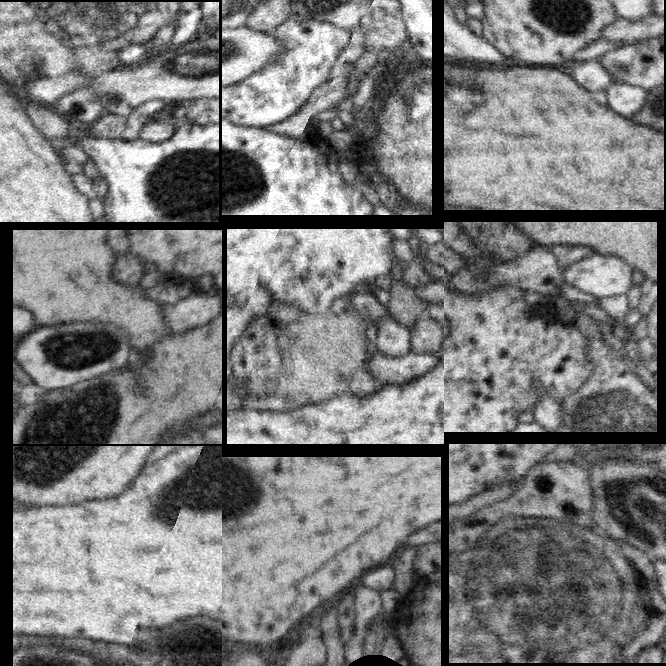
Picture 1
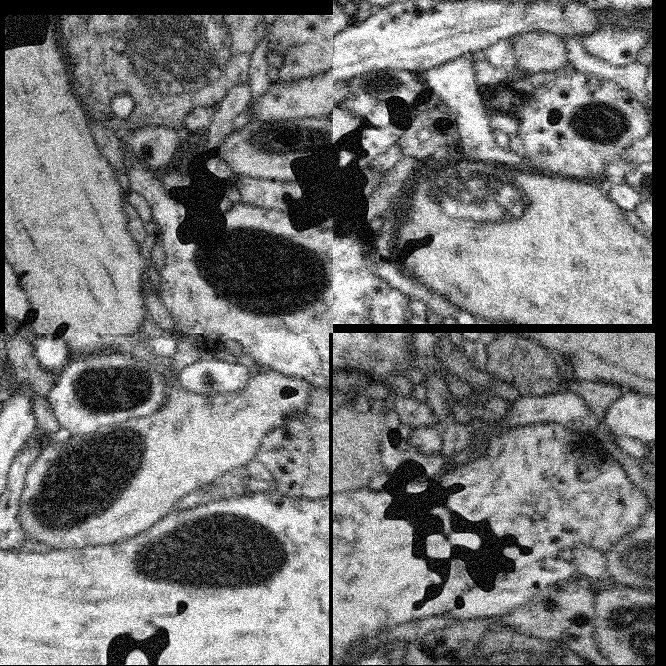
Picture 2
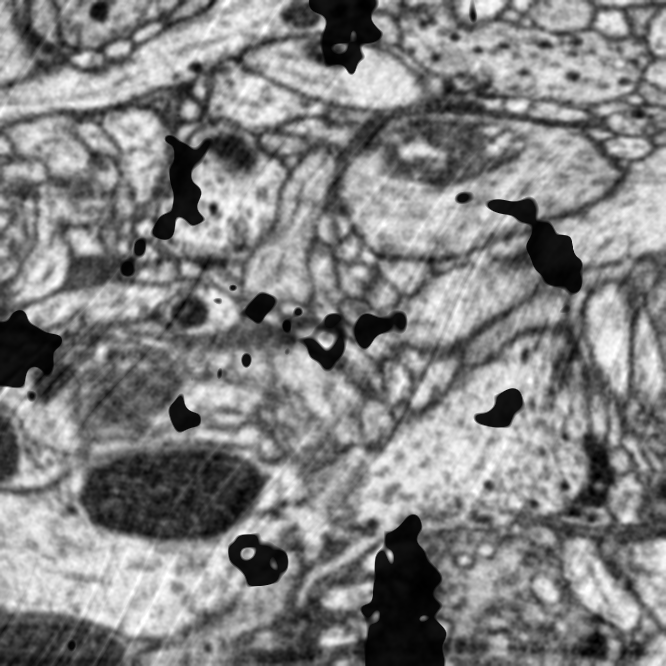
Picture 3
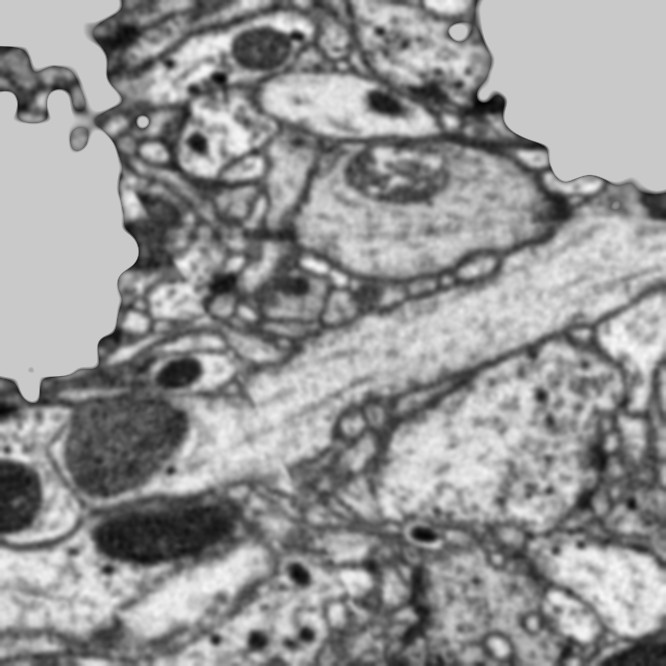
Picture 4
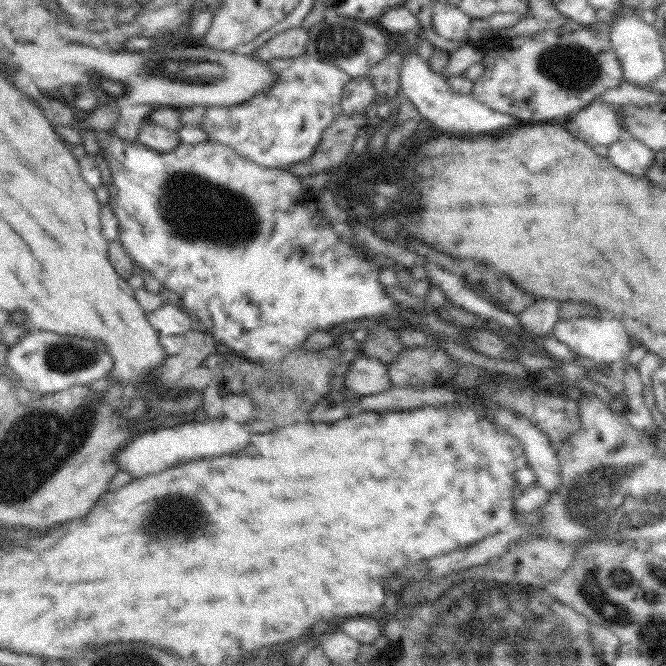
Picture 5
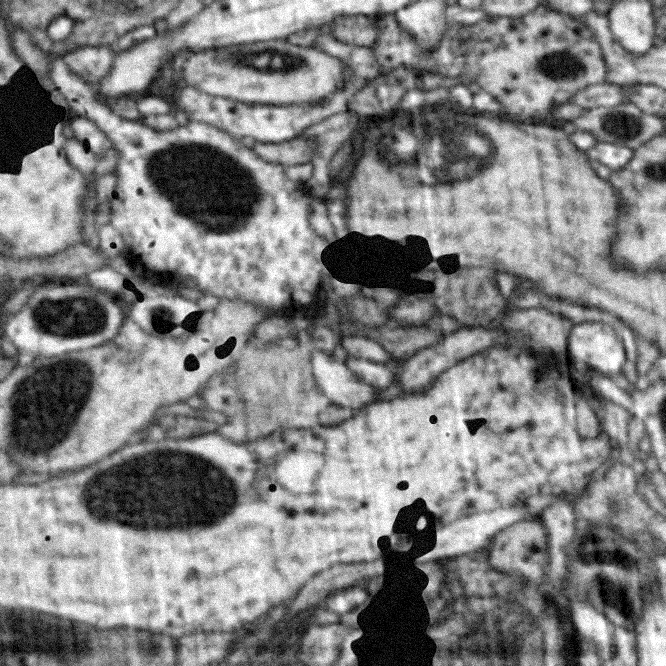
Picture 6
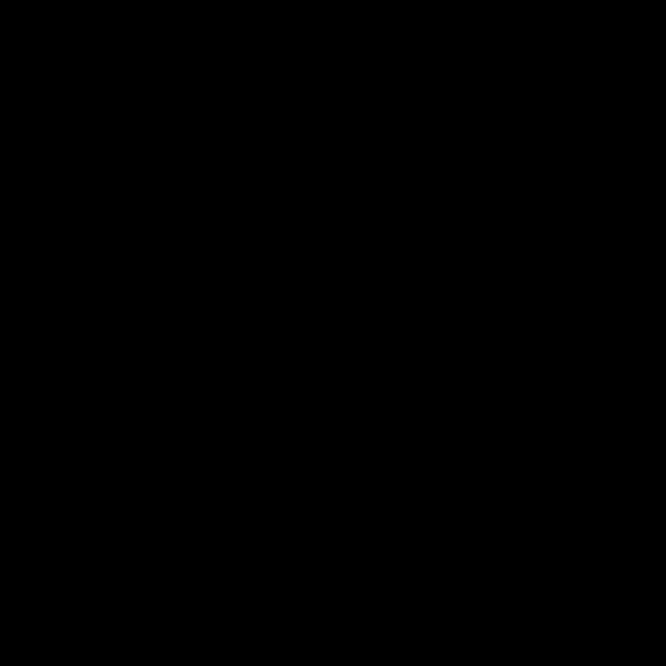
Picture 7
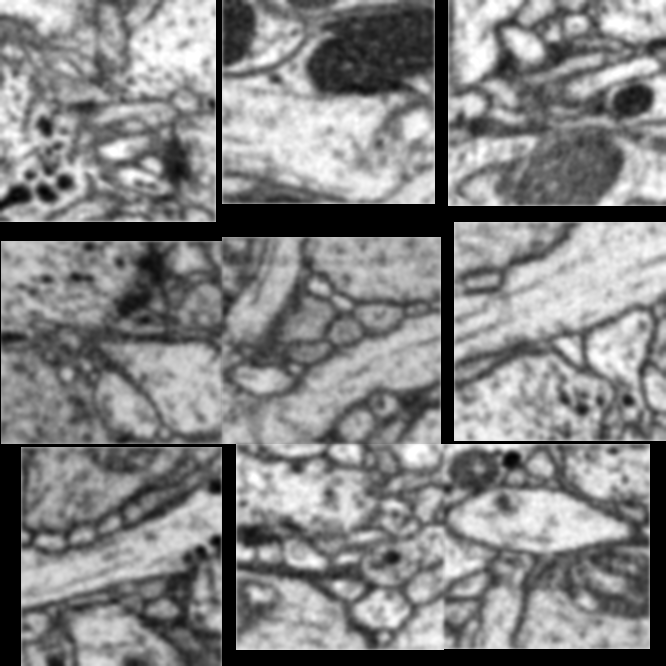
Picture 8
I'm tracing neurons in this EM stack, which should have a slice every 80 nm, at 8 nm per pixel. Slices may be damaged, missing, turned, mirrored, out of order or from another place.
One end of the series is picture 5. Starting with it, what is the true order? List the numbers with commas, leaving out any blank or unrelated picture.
5, 1, 2, 6, 3, 8, 4

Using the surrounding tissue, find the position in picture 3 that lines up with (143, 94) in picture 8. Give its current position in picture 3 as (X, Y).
(402, 506)

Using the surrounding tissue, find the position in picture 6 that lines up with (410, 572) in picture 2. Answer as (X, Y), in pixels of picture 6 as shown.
(380, 505)

